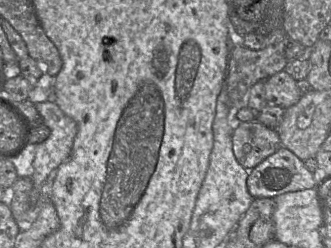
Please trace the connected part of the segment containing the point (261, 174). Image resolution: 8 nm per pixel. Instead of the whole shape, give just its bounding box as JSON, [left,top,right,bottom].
[247,147,315,199]

